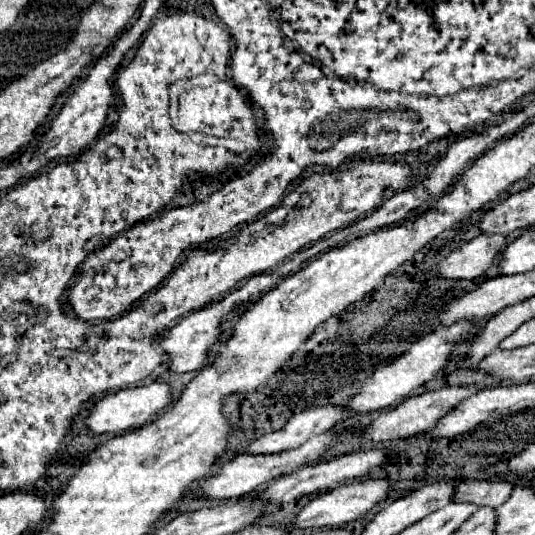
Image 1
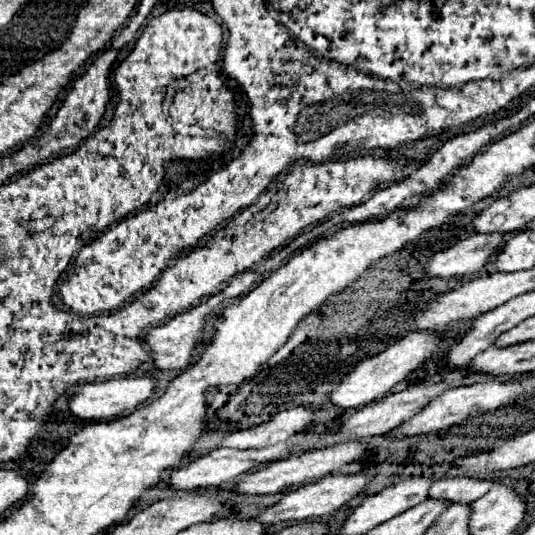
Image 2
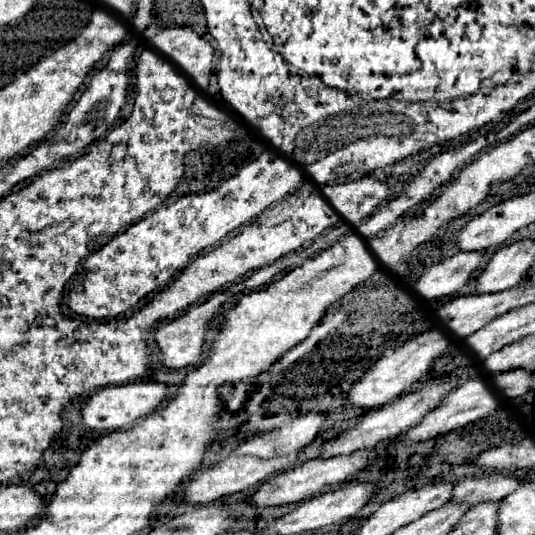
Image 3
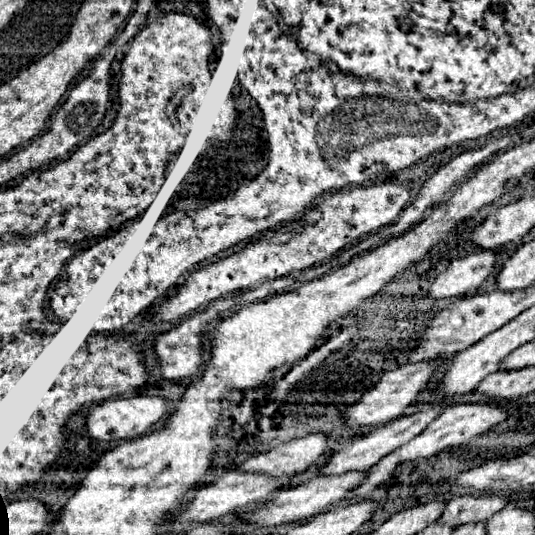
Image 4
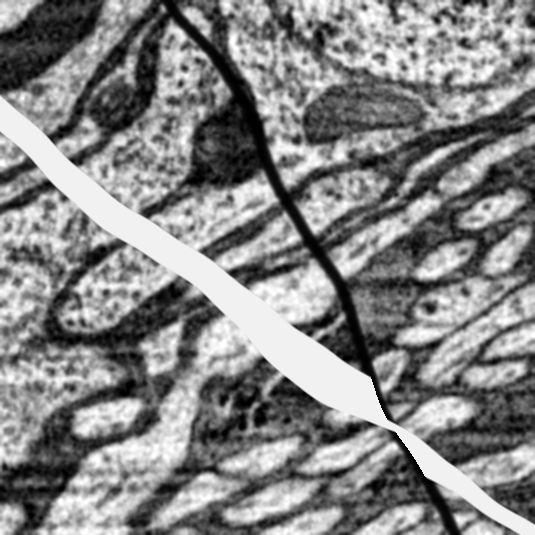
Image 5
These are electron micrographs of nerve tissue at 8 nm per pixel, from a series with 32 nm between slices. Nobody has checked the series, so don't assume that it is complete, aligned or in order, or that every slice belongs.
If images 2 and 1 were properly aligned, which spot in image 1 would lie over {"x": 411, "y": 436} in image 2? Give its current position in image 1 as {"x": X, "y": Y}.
{"x": 426, "y": 444}

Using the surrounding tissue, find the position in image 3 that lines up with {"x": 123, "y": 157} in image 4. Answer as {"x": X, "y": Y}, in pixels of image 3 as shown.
{"x": 139, "y": 151}

